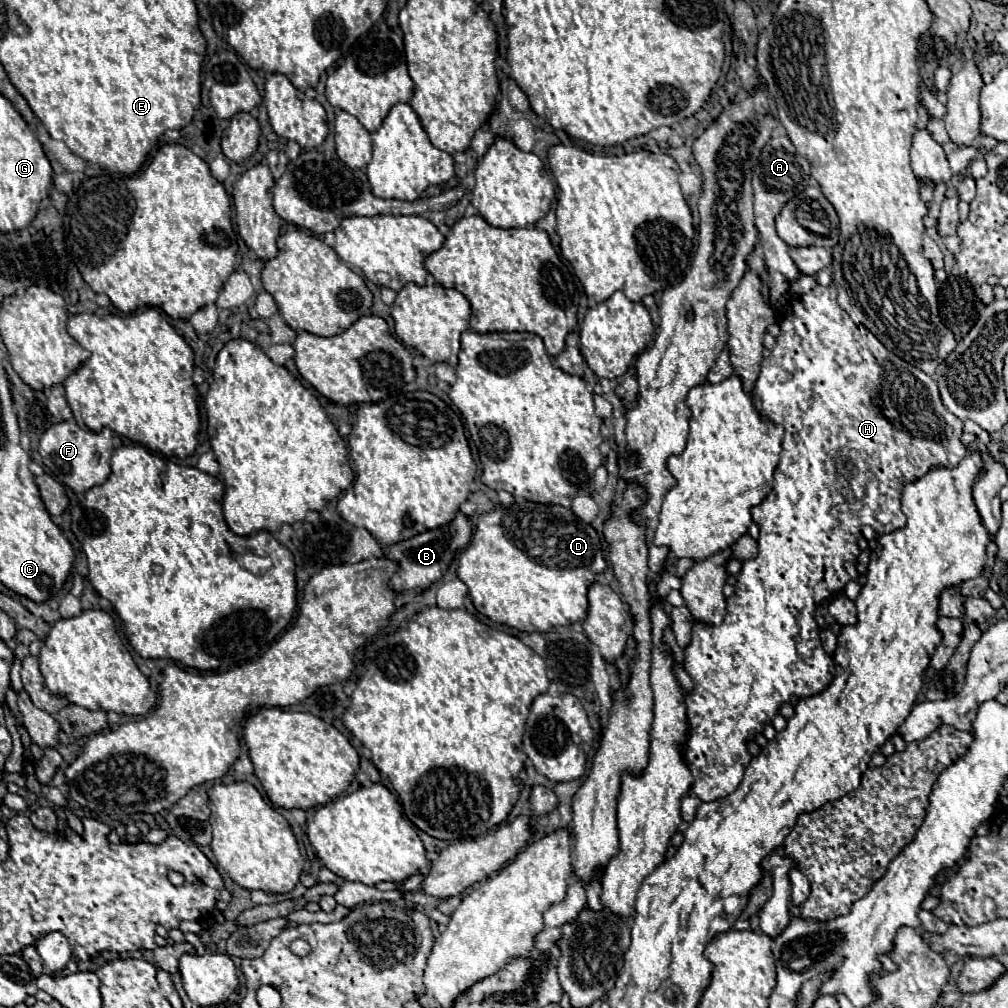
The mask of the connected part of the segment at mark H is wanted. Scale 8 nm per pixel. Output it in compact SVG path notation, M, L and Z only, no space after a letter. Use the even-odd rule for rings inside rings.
M815 286L811 292L801 294L799 298L793 300L791 312L783 312L779 320L779 336L777 344L771 350L769 360L761 362L761 372L753 388L753 400L755 408L765 422L775 422L785 428L785 450L781 450L781 462L775 468L775 484L773 490L759 502L757 506L751 508L753 522L759 526L759 554L757 558L745 560L743 568L737 576L735 584L735 594L727 598L727 614L719 626L715 624L705 624L695 620L693 630L691 630L691 644L685 648L685 660L683 660L683 670L693 678L695 688L691 692L685 692L685 706L687 706L687 722L689 722L689 732L685 738L685 744L681 748L681 754L693 774L693 786L691 794L697 796L701 802L715 802L719 798L725 798L733 794L743 778L745 766L751 760L751 754L747 752L747 738L753 738L757 732L761 732L765 722L771 722L771 718L779 712L779 706L783 702L795 704L797 700L805 696L813 696L827 688L835 676L835 664L833 658L823 650L821 640L819 640L819 630L817 622L813 620L815 608L823 604L825 600L831 600L835 592L841 592L843 586L849 580L857 580L859 572L855 568L857 556L859 556L859 546L857 540L873 540L881 534L889 534L897 528L905 526L905 514L901 512L901 496L903 496L903 484L905 482L915 482L917 478L925 476L933 468L955 468L965 456L969 456L967 446L961 442L963 434L963 422L953 416L941 402L937 382L927 376L925 372L917 370L915 366L907 364L905 360L897 358L893 352L889 352L867 328L857 326L849 314L837 304L837 290L835 286Z

